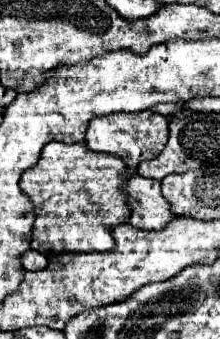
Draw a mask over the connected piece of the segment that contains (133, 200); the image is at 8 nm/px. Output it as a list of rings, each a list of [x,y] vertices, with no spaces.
[[[134,174],[124,182],[124,194],[130,208],[128,224],[140,230],[162,230],[174,218],[170,204],[160,192],[160,182],[156,180]]]

